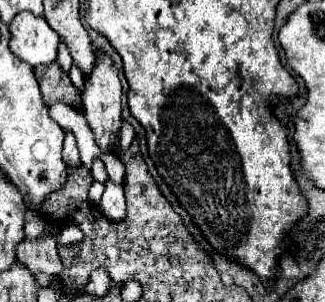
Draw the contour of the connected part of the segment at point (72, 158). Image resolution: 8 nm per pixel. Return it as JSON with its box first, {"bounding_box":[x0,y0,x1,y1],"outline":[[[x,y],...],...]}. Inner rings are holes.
{"bounding_box":[63,132,81,168],"outline":[[[67,132],[65,136],[65,146],[63,146],[63,160],[71,166],[71,168],[79,168],[81,166],[81,158],[79,158],[79,148],[75,142],[73,132]]]}

